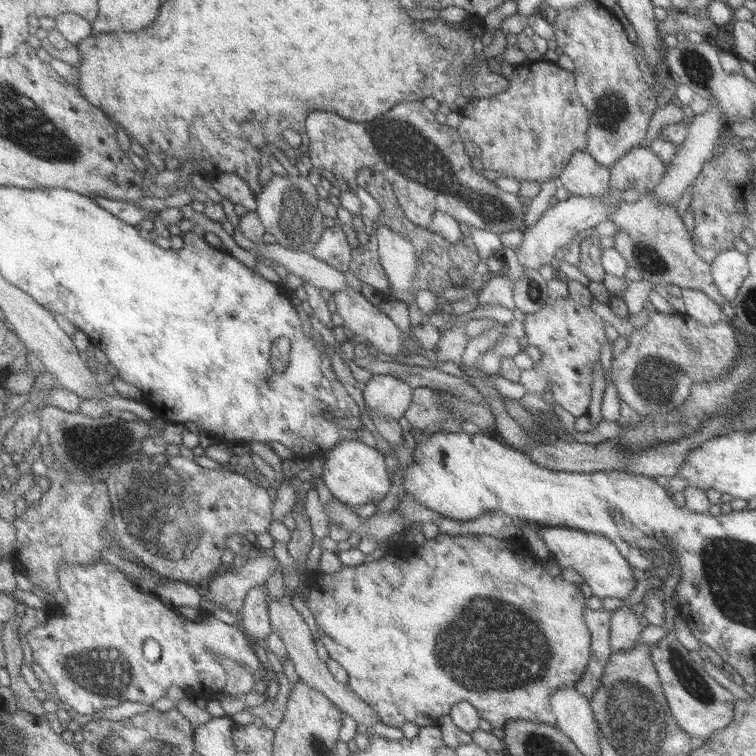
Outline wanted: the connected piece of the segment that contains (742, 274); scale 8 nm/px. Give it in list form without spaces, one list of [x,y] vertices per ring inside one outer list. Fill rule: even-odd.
[[[734,248],[717,253],[709,266],[713,284],[726,301],[735,296],[739,285],[749,274],[745,254]]]

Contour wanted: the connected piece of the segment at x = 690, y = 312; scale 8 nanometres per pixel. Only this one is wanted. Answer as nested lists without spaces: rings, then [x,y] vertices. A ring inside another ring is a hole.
[[[681,289],[680,300],[683,301],[685,318],[693,319],[703,326],[715,324],[721,320],[721,306],[715,304],[705,293],[697,289]]]

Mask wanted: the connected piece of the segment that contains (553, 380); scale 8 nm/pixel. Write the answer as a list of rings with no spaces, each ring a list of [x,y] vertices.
[[[569,297],[548,298],[539,310],[525,315],[522,325],[528,346],[541,352],[535,366],[519,374],[518,383],[525,392],[539,398],[549,392],[557,406],[569,414],[574,417],[585,415],[590,402],[593,362],[598,362],[599,352],[606,342],[603,323],[589,306],[577,305]]]

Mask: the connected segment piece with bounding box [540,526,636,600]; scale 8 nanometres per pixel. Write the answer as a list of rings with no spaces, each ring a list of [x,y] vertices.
[[[541,527],[541,540],[557,566],[571,567],[589,587],[591,595],[598,599],[626,599],[634,589],[636,580],[627,560],[616,550],[609,539],[600,535],[583,533],[567,527]]]

